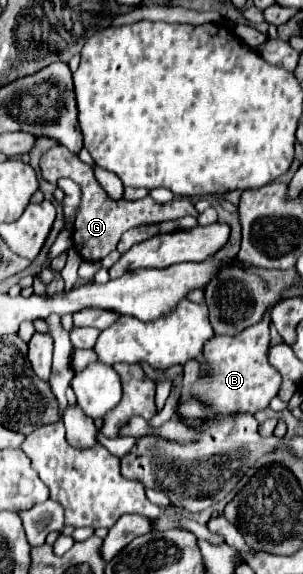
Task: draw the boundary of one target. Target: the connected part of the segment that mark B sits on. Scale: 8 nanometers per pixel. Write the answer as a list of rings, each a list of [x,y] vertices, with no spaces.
[[[274,304],[270,306],[266,314],[264,314],[264,318],[259,323],[244,329],[244,331],[236,334],[235,336],[215,335],[212,340],[208,340],[208,342],[206,342],[206,346],[204,346],[204,362],[208,362],[208,370],[202,370],[200,362],[186,362],[186,364],[184,364],[182,402],[186,402],[186,400],[198,400],[198,402],[204,406],[204,412],[208,412],[208,414],[234,414],[234,412],[250,412],[250,414],[254,414],[254,412],[258,412],[258,410],[264,410],[264,408],[268,408],[270,400],[272,400],[272,398],[278,394],[278,390],[280,390],[280,384],[282,384],[282,376],[280,376],[280,372],[278,372],[276,368],[272,368],[268,361],[268,350],[270,346],[270,310],[273,306]]]

